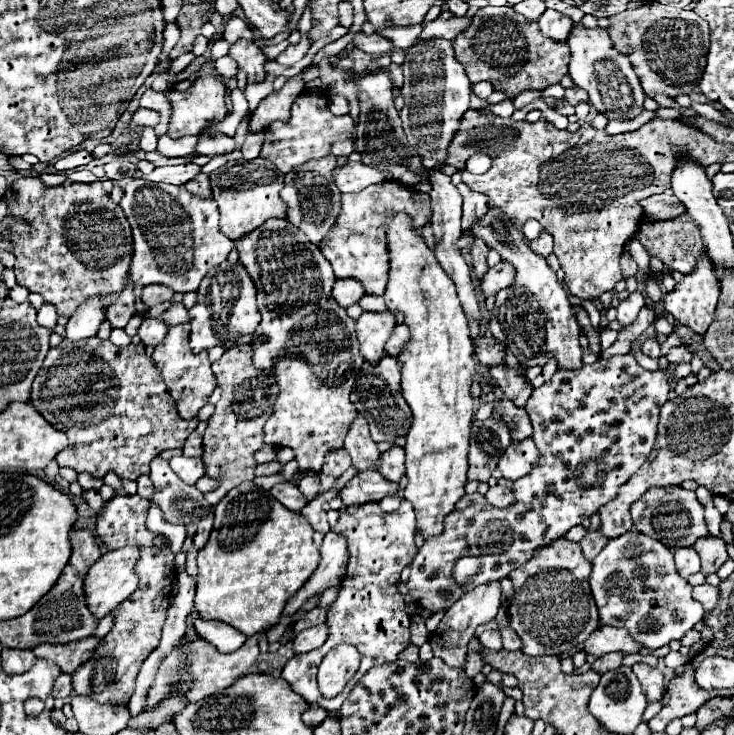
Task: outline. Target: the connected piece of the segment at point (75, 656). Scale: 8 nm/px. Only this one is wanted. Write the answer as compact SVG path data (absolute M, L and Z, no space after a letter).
M89 637L89 639L79 639L67 645L39 645L33 649L33 653L39 659L47 659L59 665L59 669L63 673L73 673L77 671L77 667L81 667L85 661L89 661L89 657L95 653L95 649L99 647L103 639L99 637Z

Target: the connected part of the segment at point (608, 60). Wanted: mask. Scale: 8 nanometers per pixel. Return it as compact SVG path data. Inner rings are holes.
M579 23L573 27L573 31L567 39L567 45L571 47L569 75L577 87L581 87L589 93L589 103L599 113L607 115L607 119L615 119L615 117L627 119L627 117L631 117L629 111L643 111L645 93L641 89L641 83L639 83L629 59L613 49L613 43L605 29L601 29L601 27L585 29Z

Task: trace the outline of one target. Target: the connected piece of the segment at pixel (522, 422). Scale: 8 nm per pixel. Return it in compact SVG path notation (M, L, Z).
M503 397L503 399L495 401L493 415L501 415L501 417L509 423L511 439L513 439L513 441L523 441L523 439L531 437L533 427L531 427L531 421L529 421L527 411L525 411L525 409L515 407L509 399L505 399L505 397Z

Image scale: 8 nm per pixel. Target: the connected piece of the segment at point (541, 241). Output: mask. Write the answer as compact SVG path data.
M543 231L535 241L529 243L529 247L531 247L537 255L547 257L547 255L551 254L553 251L553 237L551 237L547 231Z

